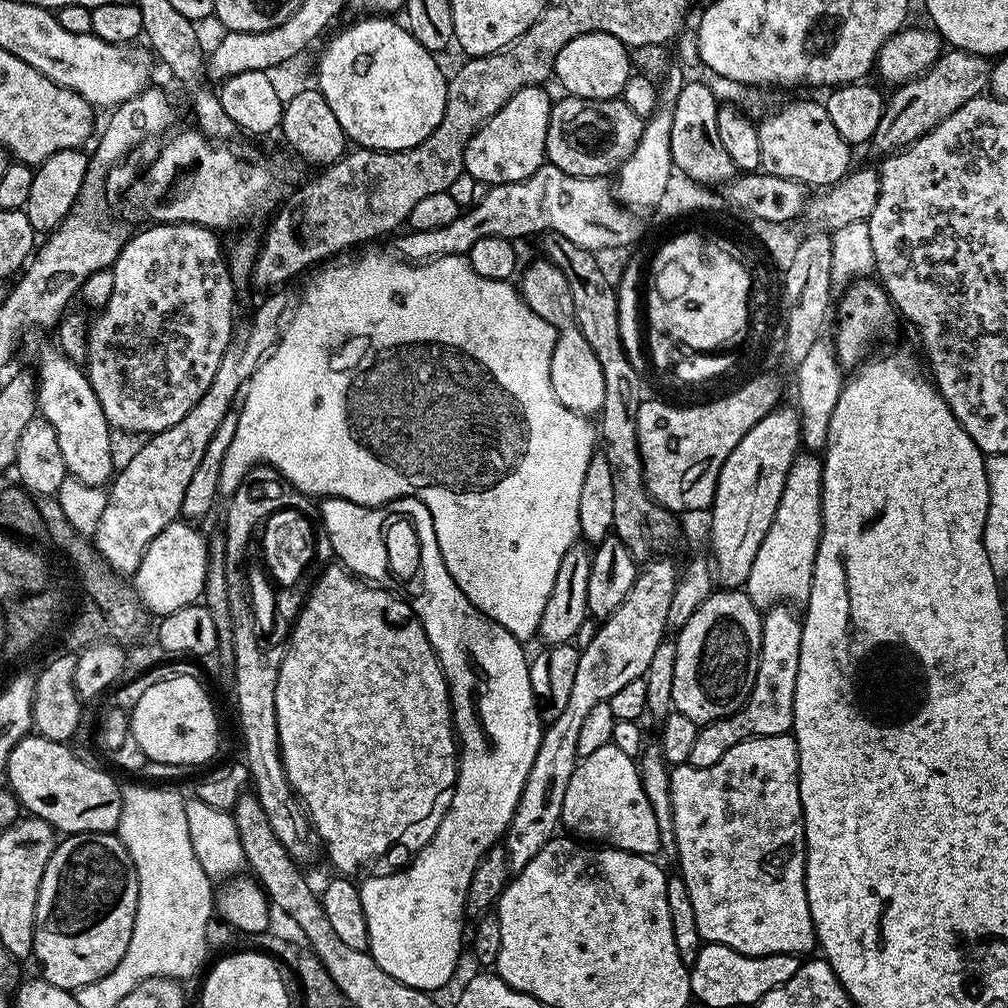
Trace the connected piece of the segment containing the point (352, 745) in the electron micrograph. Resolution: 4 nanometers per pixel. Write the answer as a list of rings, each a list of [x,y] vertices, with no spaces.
[[[329,563],[325,572],[316,580],[316,585],[308,592],[300,613],[296,616],[296,625],[292,628],[292,637],[284,648],[284,657],[280,659],[278,670],[278,690],[274,694],[276,707],[276,725],[280,739],[280,757],[286,770],[286,778],[296,791],[300,803],[306,809],[306,815],[315,835],[328,843],[328,860],[337,868],[337,873],[352,874],[359,864],[380,856],[395,840],[400,840],[415,824],[420,824],[432,812],[436,799],[447,793],[456,782],[458,763],[458,737],[452,718],[452,702],[448,694],[448,679],[440,677],[439,667],[432,658],[427,641],[419,624],[409,615],[408,608],[393,596],[368,591],[348,579],[343,572]]]

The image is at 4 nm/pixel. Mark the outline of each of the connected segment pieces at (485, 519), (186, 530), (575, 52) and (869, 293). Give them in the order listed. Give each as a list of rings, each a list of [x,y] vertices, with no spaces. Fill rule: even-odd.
[[[364,252],[357,260],[341,259],[316,270],[321,272],[311,273],[313,276],[300,296],[300,305],[296,313],[295,308],[291,313],[292,321],[290,316],[275,348],[256,367],[256,373],[246,385],[242,396],[244,405],[238,408],[238,430],[234,430],[230,450],[226,450],[226,462],[222,462],[219,491],[231,494],[238,490],[240,479],[250,468],[267,465],[279,472],[293,488],[312,498],[349,500],[363,508],[377,508],[379,504],[389,504],[403,496],[418,498],[430,510],[446,570],[450,570],[462,594],[470,598],[483,616],[489,616],[510,630],[517,640],[528,642],[531,636],[537,635],[542,610],[546,610],[546,598],[550,590],[554,590],[558,566],[562,566],[566,550],[578,540],[578,498],[586,468],[598,448],[597,429],[589,417],[572,412],[555,397],[550,380],[555,327],[534,314],[515,283],[474,274],[464,256],[443,256],[423,264],[410,264],[389,256]]]
[[[177,522],[166,526],[162,534],[158,534],[158,538],[154,538],[142,554],[140,564],[134,573],[134,587],[141,605],[149,613],[156,612],[157,617],[170,614],[174,610],[182,610],[182,606],[195,604],[203,597],[208,565],[208,540],[200,537],[200,532],[196,528],[199,527],[188,522]]]
[[[587,32],[562,46],[558,50],[556,59],[555,79],[560,79],[563,90],[569,96],[580,96],[584,100],[615,100],[623,93],[628,77],[633,75],[634,69],[629,60],[629,45],[623,44],[618,38],[614,38],[608,32]]]
[[[857,278],[843,289],[844,297],[840,305],[835,305],[836,344],[834,351],[836,361],[844,370],[852,370],[869,359],[872,348],[871,340],[884,340],[896,328],[898,313],[888,293],[875,279]]]

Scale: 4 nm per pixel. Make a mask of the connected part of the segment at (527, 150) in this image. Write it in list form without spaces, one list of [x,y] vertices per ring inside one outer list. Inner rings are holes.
[[[543,87],[523,88],[494,114],[469,140],[464,148],[464,171],[481,180],[484,186],[509,184],[530,178],[534,170],[546,163],[546,130],[550,122],[553,101],[548,100]]]

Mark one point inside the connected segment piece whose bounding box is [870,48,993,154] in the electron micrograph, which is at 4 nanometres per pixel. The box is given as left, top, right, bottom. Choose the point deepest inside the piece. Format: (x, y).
(917, 106)

